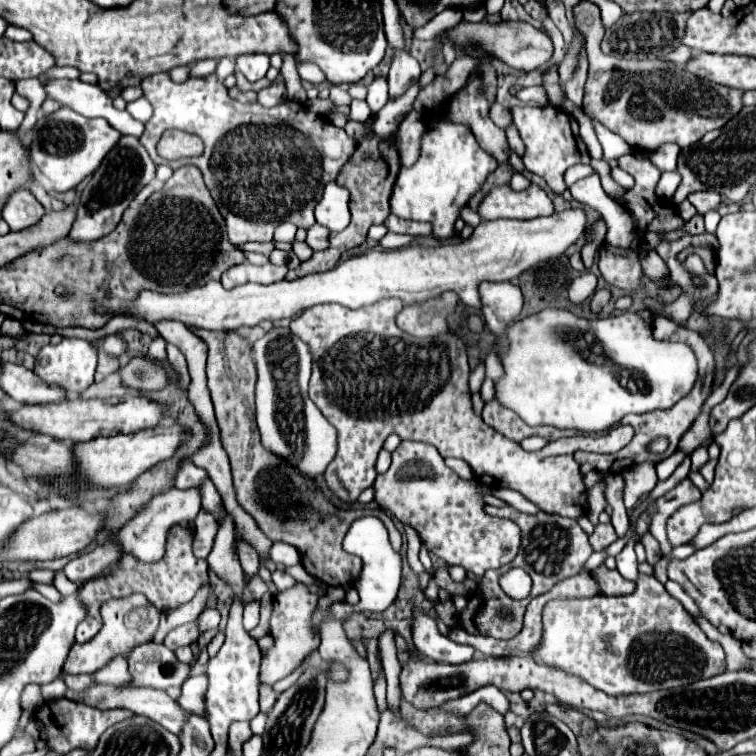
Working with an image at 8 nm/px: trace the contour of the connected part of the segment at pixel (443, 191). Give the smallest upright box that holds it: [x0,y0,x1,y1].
[390,106,498,240]

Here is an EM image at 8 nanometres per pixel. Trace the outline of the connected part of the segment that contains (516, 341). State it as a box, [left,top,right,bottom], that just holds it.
[496,308,698,432]

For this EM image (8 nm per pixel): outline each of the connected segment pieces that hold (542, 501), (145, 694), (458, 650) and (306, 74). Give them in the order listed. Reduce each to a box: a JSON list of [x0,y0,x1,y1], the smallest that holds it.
[[290,298,588,520],[66,682,188,734],[412,606,474,664],[296,62,326,84]]

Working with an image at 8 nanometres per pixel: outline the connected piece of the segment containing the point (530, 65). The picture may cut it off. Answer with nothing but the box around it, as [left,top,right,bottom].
[448,20,552,70]

